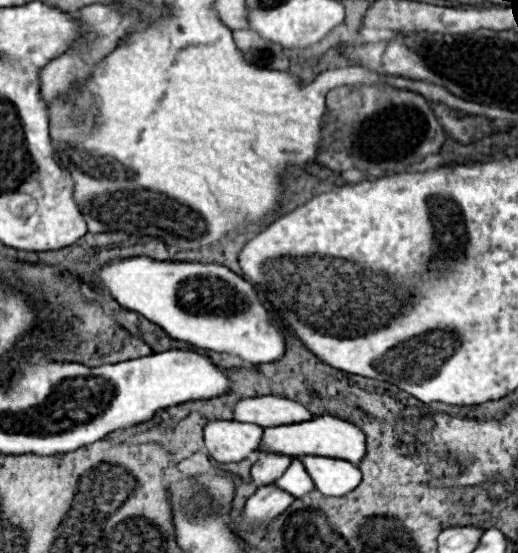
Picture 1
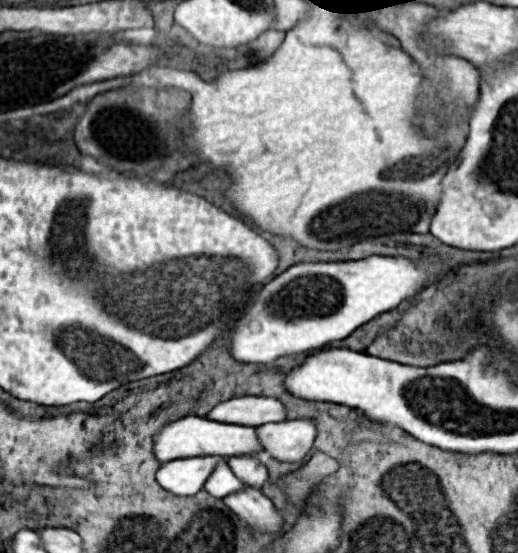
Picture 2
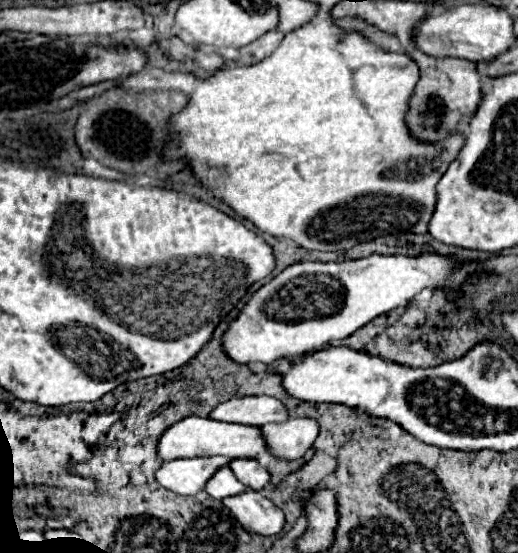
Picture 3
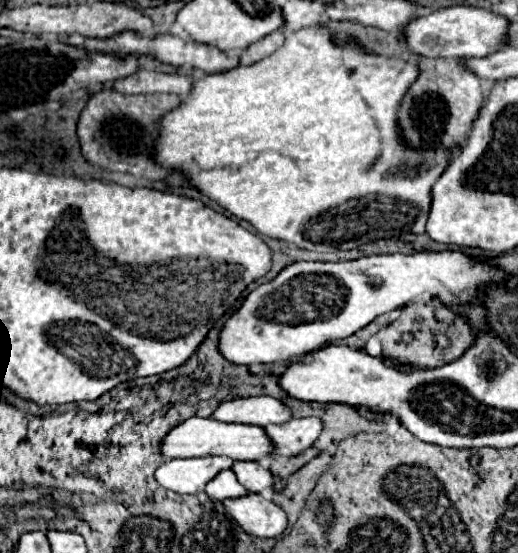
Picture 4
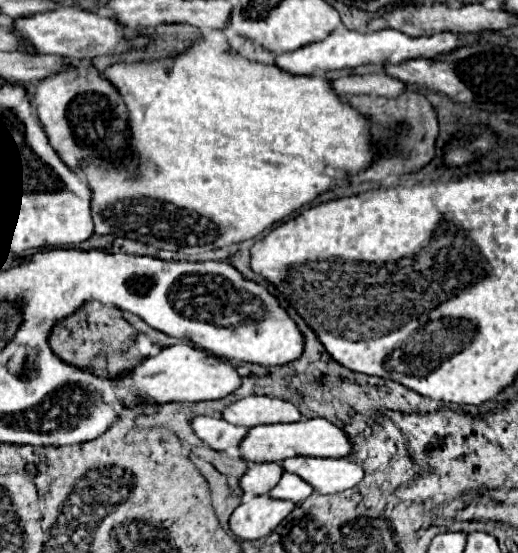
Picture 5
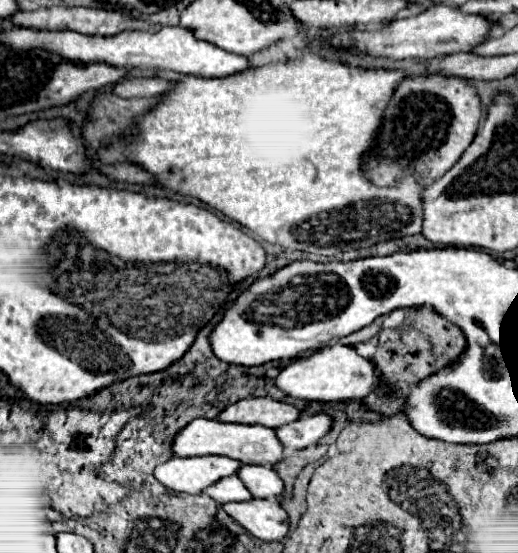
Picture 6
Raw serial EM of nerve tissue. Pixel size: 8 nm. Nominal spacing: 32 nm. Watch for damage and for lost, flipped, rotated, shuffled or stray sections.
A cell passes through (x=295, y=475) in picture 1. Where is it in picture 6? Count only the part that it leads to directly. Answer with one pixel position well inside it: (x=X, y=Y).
(x=229, y=489)

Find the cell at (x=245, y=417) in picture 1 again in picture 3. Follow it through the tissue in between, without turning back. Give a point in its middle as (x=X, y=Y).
(x=256, y=412)

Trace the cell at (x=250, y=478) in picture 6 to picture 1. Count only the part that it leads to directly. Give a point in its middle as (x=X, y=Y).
(x=269, y=466)

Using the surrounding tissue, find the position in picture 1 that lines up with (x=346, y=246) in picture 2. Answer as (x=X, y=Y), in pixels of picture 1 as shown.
(x=171, y=246)

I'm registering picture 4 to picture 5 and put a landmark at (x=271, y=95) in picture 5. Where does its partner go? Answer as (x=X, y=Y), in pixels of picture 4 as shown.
(x=246, y=95)

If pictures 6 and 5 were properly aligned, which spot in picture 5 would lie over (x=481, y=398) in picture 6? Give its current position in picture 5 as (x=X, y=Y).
(x=36, y=398)

